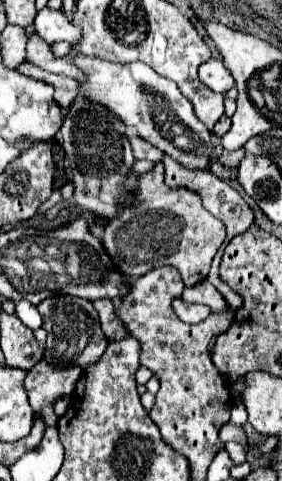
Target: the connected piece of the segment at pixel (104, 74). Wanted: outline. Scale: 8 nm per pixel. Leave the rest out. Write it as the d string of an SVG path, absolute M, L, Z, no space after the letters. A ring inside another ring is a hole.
M74 56L74 64L80 66L88 74L88 82L82 86L82 94L92 102L98 102L112 110L124 124L138 126L138 134L146 138L150 144L160 148L164 154L170 154L174 160L182 162L186 168L208 170L210 154L212 154L212 134L198 122L190 102L182 96L176 82L156 74L150 66L142 62L132 64L112 64L98 58ZM186 134L196 144L190 150L178 148L174 144L174 136Z

